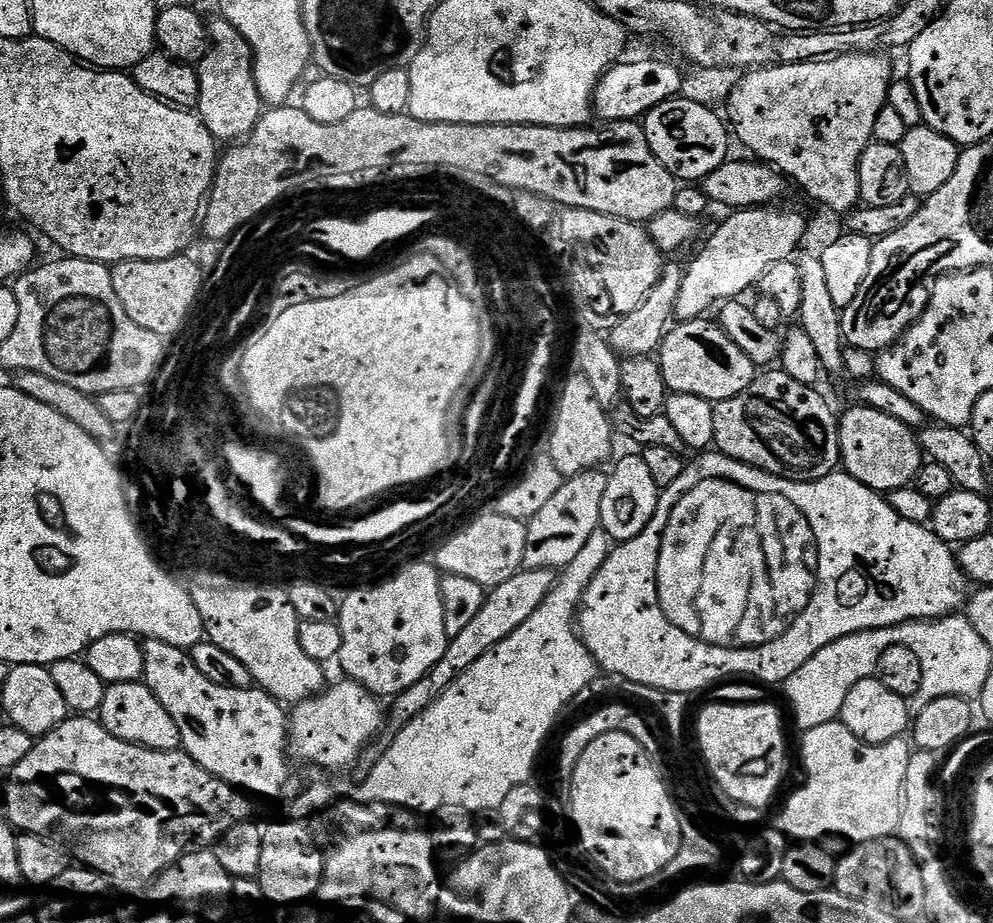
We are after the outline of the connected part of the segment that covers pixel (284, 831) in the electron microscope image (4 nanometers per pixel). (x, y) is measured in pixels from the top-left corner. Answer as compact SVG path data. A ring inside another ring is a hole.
M280 818L277 824L264 824L262 828L262 862L254 877L262 886L268 904L291 906L313 899L324 877L325 853L320 852L316 840L312 837L309 825L289 818Z

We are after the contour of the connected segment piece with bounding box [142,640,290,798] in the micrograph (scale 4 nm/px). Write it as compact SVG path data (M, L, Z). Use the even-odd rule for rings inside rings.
M144 640L144 674L142 682L149 688L158 698L158 702L162 702L162 706L166 706L166 714L170 714L170 718L174 718L174 722L178 725L180 731L180 742L183 751L188 756L202 766L203 770L208 771L214 777L221 779L222 782L228 783L230 786L241 789L249 797L256 796L276 796L281 795L282 790L287 789L290 784L290 772L288 776L288 756L290 757L290 741L288 739L288 725L290 723L289 713L286 711L285 705L274 699L269 692L265 692L259 686L253 686L246 690L234 690L230 686L218 686L214 682L210 682L210 678L202 675L202 670L198 670L198 666L194 666L191 655L185 649L170 646L170 642L162 642L161 640Z

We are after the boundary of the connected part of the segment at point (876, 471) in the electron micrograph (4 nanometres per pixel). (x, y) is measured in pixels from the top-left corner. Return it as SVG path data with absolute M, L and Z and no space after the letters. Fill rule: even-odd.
M857 406L839 417L840 421L840 458L843 471L862 482L875 492L887 494L899 488L909 487L915 481L920 467L926 463L926 457L921 449L917 433L911 427L894 418L890 413L879 412L878 409L867 406Z

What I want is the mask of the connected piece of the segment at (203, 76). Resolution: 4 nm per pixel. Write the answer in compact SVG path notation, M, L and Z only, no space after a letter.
M216 18L213 24L211 21L207 25L207 29L210 43L198 65L198 115L217 142L239 142L252 133L266 111L265 102L256 88L256 76L252 73L252 51L246 38L242 38L228 20Z

